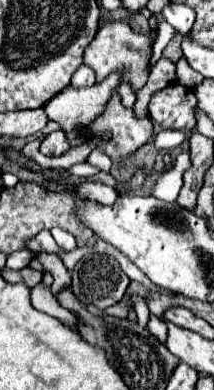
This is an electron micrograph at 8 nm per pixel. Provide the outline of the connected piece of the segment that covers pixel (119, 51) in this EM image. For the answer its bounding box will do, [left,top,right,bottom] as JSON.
[83,21,155,93]

